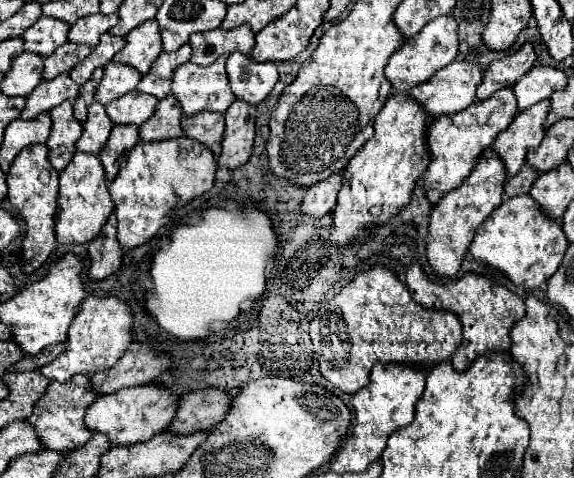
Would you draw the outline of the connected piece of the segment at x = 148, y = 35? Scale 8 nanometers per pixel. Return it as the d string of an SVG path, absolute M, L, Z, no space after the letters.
M148 20L126 36L126 46L112 58L112 62L128 64L136 68L140 74L146 74L152 62L160 56L160 52L162 52L162 40L158 32L158 22Z

